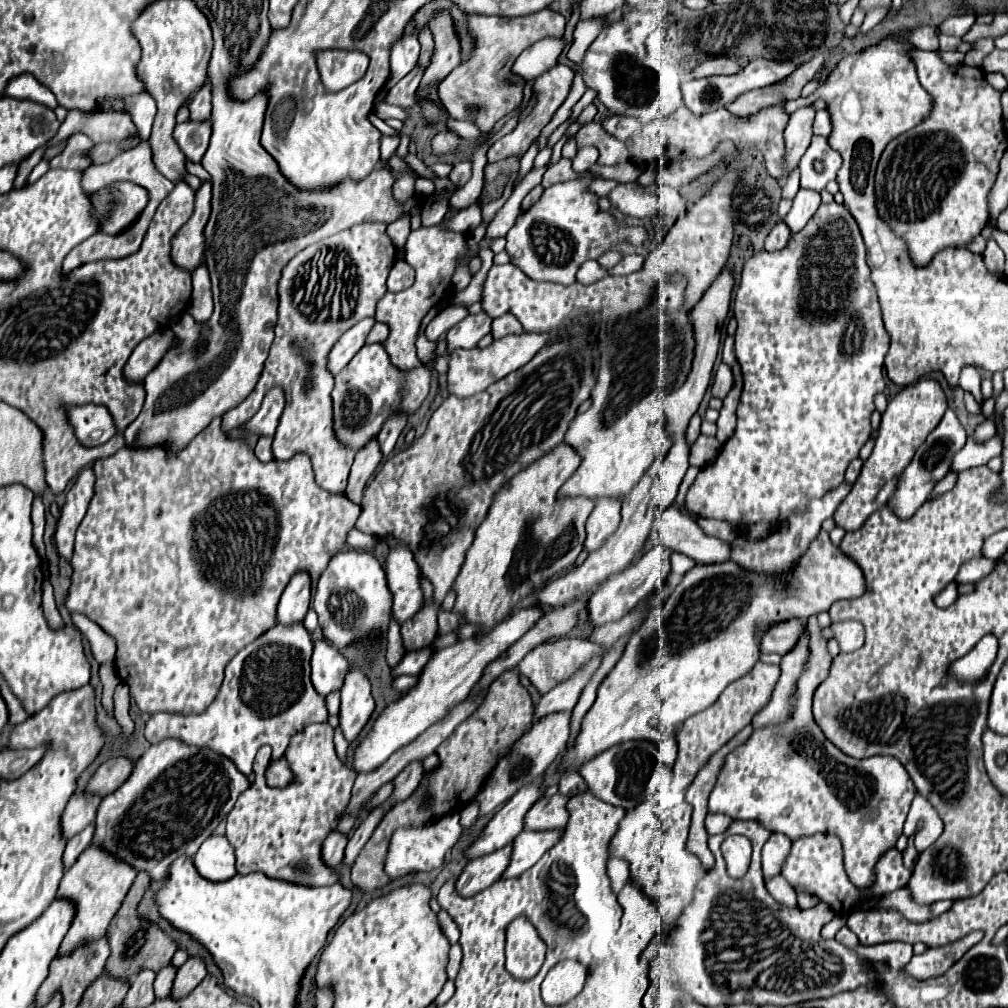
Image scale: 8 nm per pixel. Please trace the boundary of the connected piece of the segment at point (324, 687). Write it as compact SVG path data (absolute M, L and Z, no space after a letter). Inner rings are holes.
M320 638L314 640L314 652L310 660L310 680L320 696L330 694L332 690L338 690L344 682L348 660L342 656L336 646L332 646L328 640Z

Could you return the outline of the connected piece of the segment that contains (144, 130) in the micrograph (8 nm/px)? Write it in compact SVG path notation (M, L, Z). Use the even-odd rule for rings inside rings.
M140 92L140 94L132 94L132 96L122 98L122 112L126 112L132 118L142 140L150 138L152 106L154 106L154 98L148 92Z

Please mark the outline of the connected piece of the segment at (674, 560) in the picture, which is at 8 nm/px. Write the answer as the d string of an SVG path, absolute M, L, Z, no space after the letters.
M673 552L671 554L671 572L674 575L682 576L692 567L695 563L693 560L685 556L684 554Z

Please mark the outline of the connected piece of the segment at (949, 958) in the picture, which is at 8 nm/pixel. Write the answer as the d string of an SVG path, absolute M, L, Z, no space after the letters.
M972 932L968 936L964 936L962 940L950 942L948 946L940 946L940 948L930 948L920 956L914 956L904 972L916 980L928 980L928 978L936 978L942 976L954 962L958 962L974 944L978 944L984 938L982 932Z

